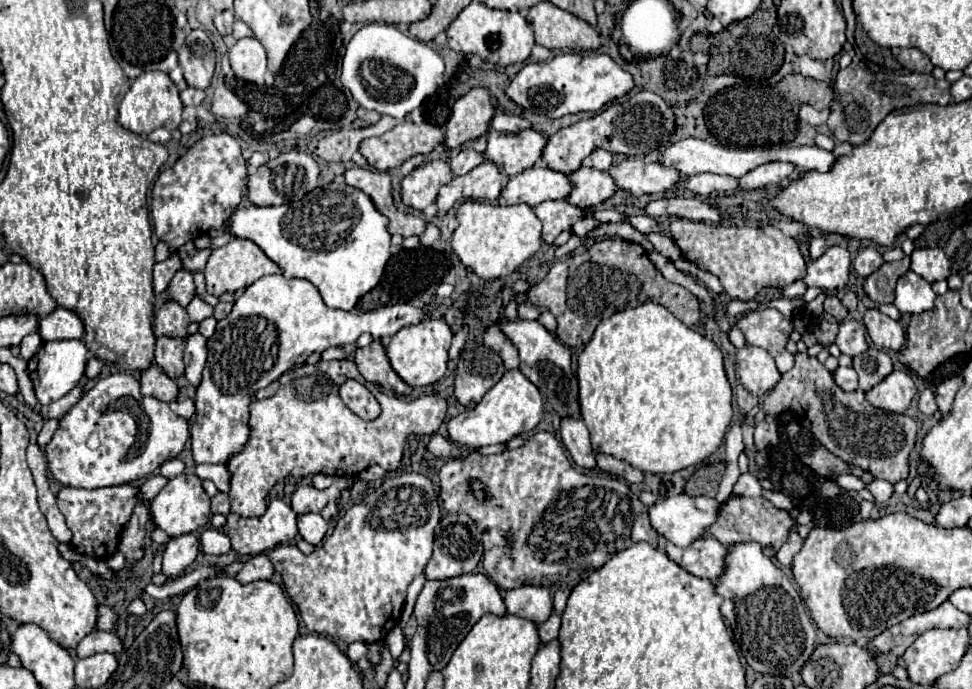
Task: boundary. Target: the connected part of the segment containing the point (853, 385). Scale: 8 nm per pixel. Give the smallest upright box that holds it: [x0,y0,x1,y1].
[834,367,858,391]

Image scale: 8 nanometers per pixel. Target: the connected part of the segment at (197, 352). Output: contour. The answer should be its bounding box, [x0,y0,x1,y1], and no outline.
[184,333,206,363]

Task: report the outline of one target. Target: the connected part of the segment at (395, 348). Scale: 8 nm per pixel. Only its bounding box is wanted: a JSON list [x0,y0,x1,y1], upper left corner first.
[386,319,452,387]

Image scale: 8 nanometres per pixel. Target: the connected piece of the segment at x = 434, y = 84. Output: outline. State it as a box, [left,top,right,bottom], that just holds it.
[340,23,444,119]

